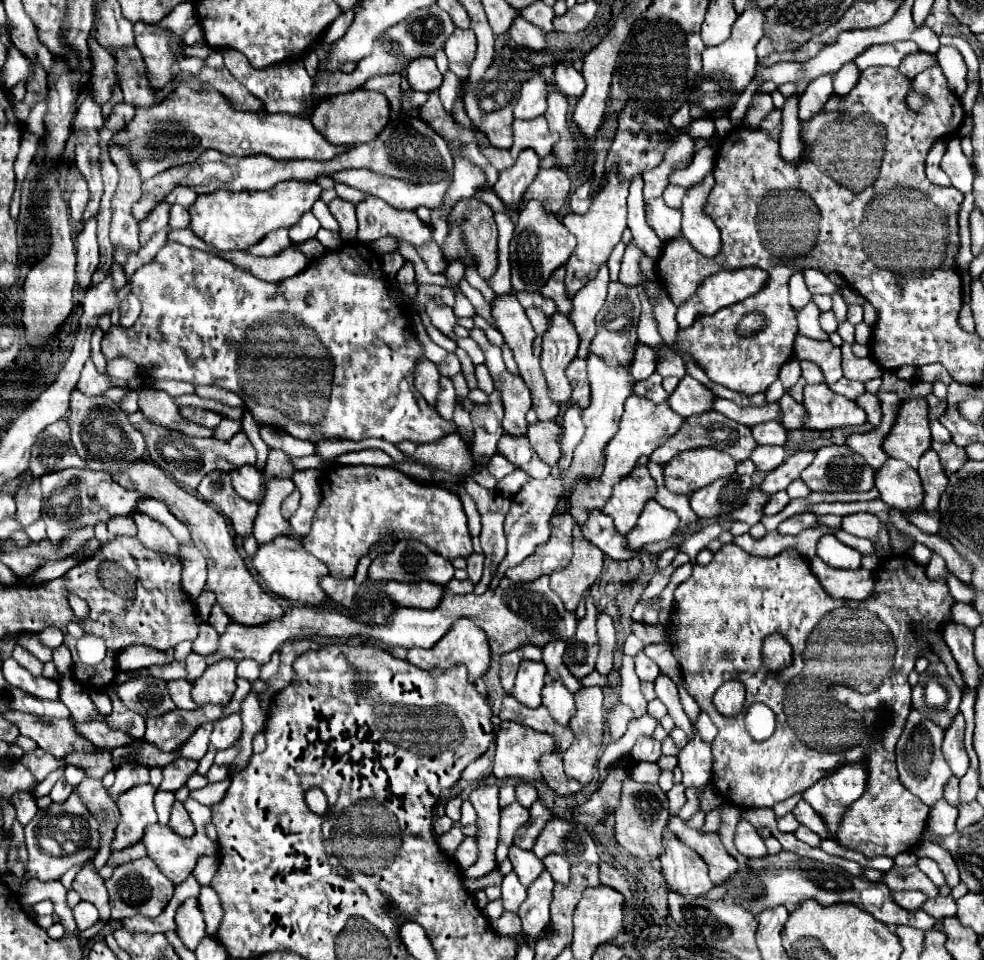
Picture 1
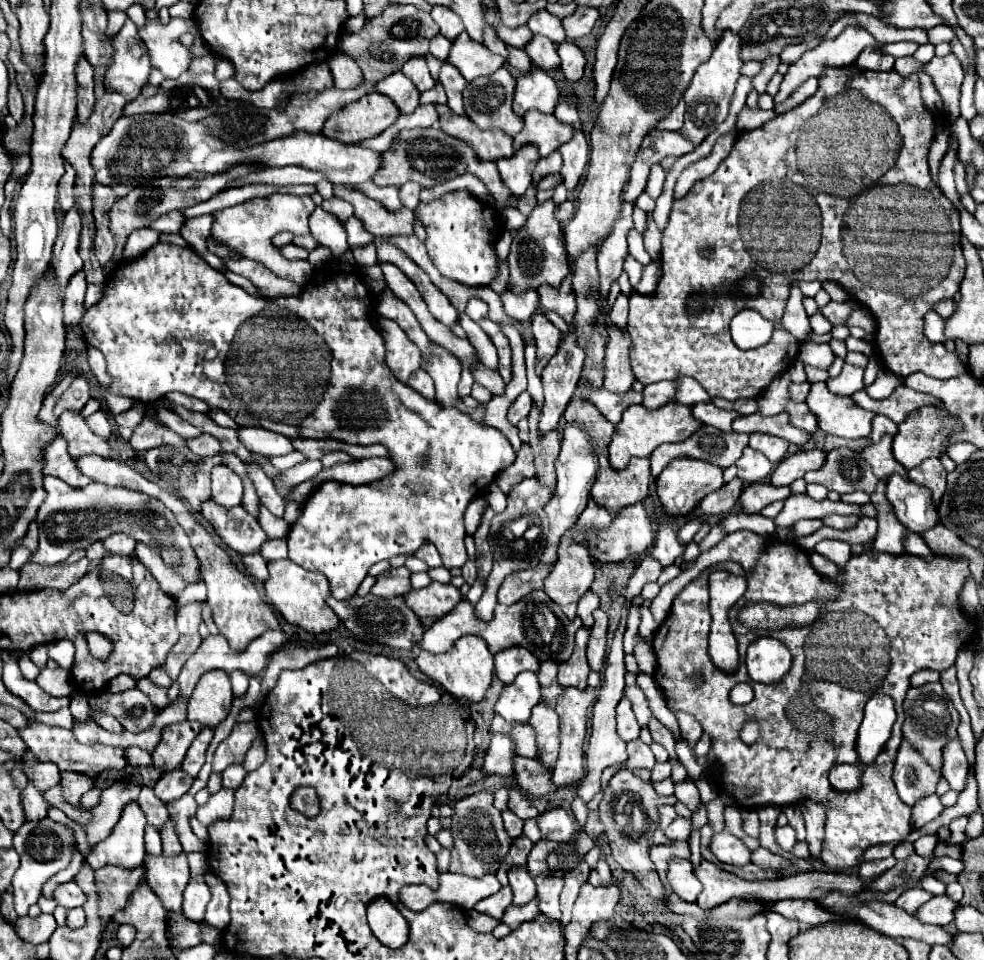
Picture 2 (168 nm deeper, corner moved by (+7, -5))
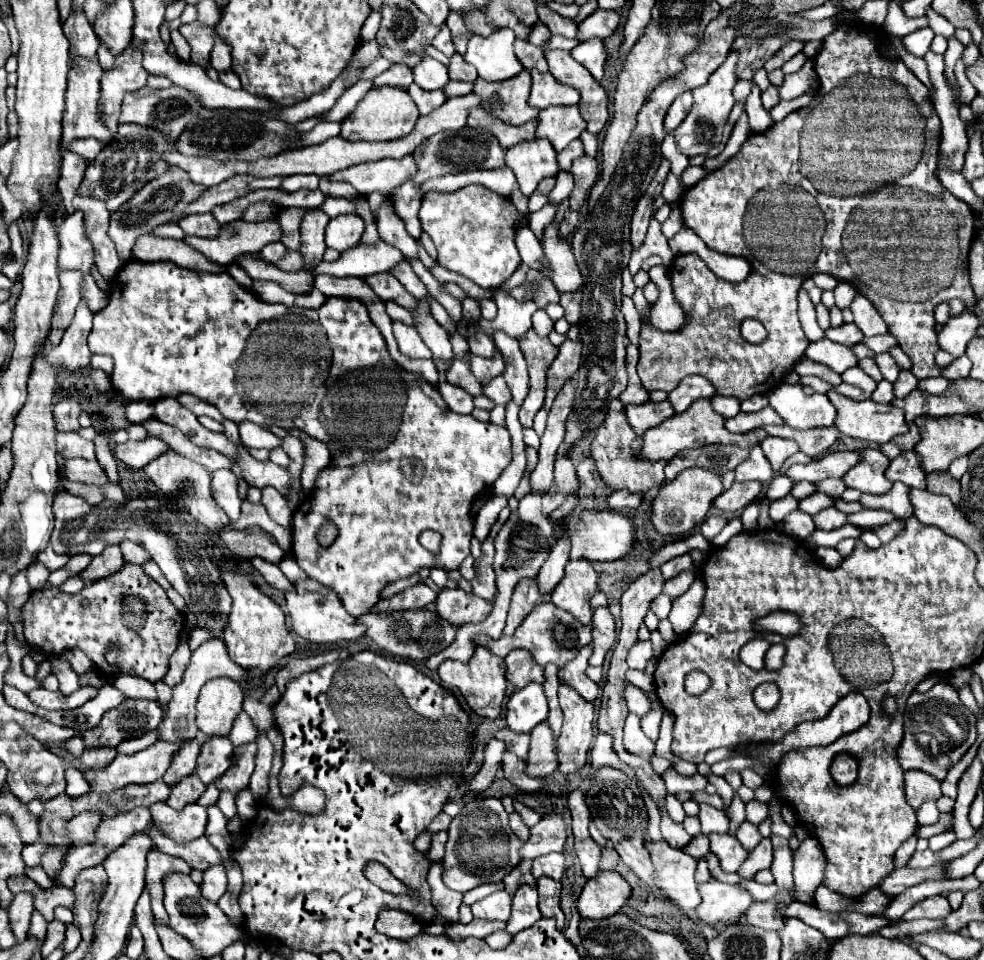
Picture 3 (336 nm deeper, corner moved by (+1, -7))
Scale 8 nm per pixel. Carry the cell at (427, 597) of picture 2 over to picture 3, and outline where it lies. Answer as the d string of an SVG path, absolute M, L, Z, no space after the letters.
M461 588L457 590L441 590L437 600L435 600L435 612L459 626L459 624L467 624L467 622L475 622L475 620L483 620L483 616L487 616L487 612L491 612L491 604L475 594L467 594Z

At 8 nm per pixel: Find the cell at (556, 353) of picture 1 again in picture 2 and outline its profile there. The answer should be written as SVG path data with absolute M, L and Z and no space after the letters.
M569 332L563 336L559 352L549 360L543 370L543 390L545 404L539 420L539 434L557 430L559 420L573 398L577 382L581 378L581 366L585 360L585 350L577 346L575 334Z

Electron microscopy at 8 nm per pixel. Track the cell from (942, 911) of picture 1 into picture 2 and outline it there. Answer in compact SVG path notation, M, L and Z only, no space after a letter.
M935 896L919 908L917 918L925 924L947 926L949 922L953 922L955 908L957 908L957 902L953 902L949 896Z

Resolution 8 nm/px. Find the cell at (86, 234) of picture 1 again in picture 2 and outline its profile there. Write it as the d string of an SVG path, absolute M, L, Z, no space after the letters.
M77 272L67 286L65 292L65 300L63 300L63 324L65 328L73 328L79 326L81 318L83 318L83 302L85 302L85 290L87 290L87 282L85 282L85 274Z

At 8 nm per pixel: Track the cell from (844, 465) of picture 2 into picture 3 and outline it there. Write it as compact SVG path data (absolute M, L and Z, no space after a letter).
M861 450L861 460L847 474L843 474L843 482L847 488L857 488L865 494L883 494L891 488L891 482L883 476L887 468L887 456L879 450Z

